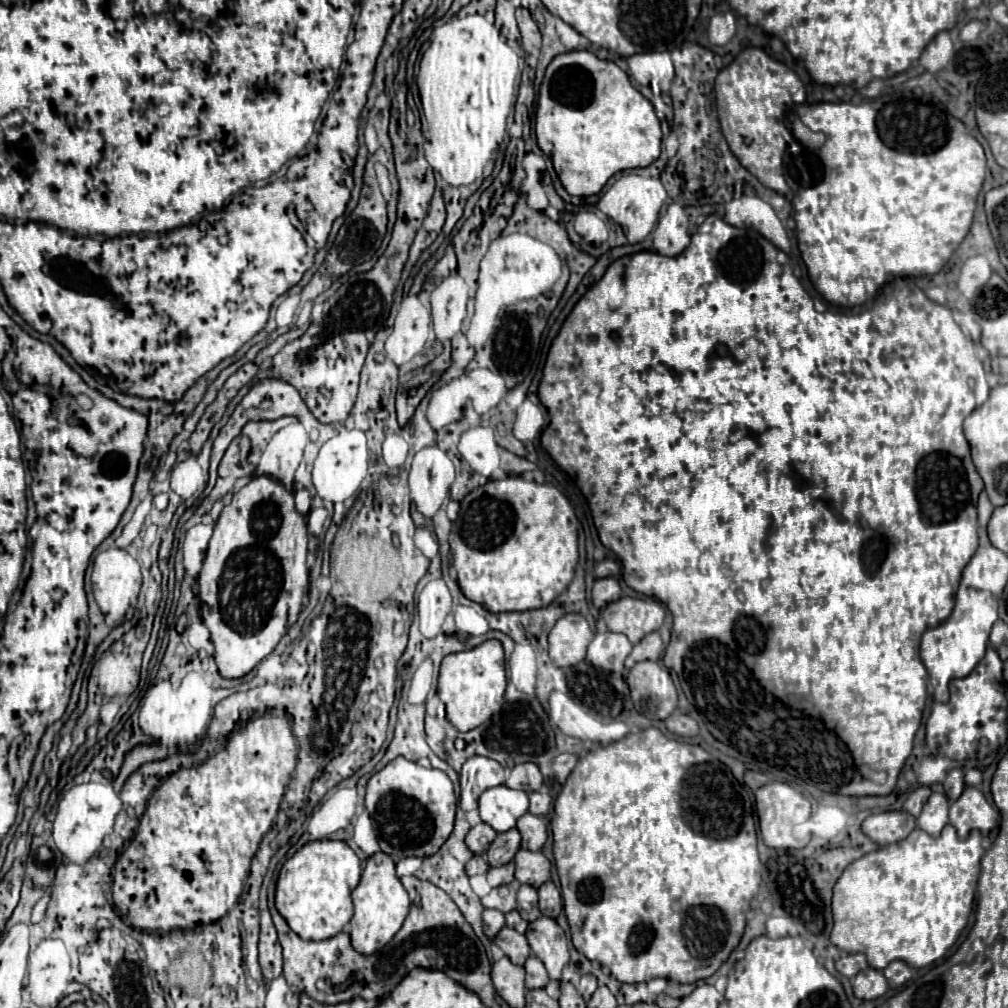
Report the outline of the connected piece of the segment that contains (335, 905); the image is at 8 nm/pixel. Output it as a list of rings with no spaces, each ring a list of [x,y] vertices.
[[[310,841],[298,849],[280,869],[276,885],[276,907],[290,929],[308,941],[322,941],[338,935],[352,919],[350,893],[360,881],[362,865],[358,855],[344,841]]]

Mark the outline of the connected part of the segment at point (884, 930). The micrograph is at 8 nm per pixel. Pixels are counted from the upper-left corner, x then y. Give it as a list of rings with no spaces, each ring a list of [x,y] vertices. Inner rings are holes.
[[[946,825],[938,837],[932,837],[922,829],[914,829],[904,841],[852,861],[834,885],[834,929],[830,941],[844,953],[864,953],[868,965],[874,969],[884,969],[896,959],[916,969],[938,961],[950,951],[968,925],[982,857],[984,847],[980,831],[970,831],[970,835],[962,841],[958,839],[956,829]]]

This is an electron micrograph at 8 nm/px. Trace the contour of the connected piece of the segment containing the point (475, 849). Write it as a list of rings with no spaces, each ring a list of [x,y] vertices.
[[[478,823],[478,825],[474,825],[474,827],[468,831],[468,835],[466,835],[466,845],[468,845],[468,849],[470,849],[472,853],[484,855],[484,853],[488,851],[490,843],[494,841],[494,837],[496,837],[496,831],[494,831],[490,825]]]

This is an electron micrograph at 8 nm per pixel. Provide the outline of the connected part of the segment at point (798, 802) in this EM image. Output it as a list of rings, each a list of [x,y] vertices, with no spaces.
[[[766,783],[760,787],[756,793],[756,811],[758,811],[758,821],[760,821],[760,831],[762,839],[768,847],[772,849],[802,849],[810,841],[810,833],[804,829],[804,823],[810,819],[810,801],[792,789],[788,783]]]

